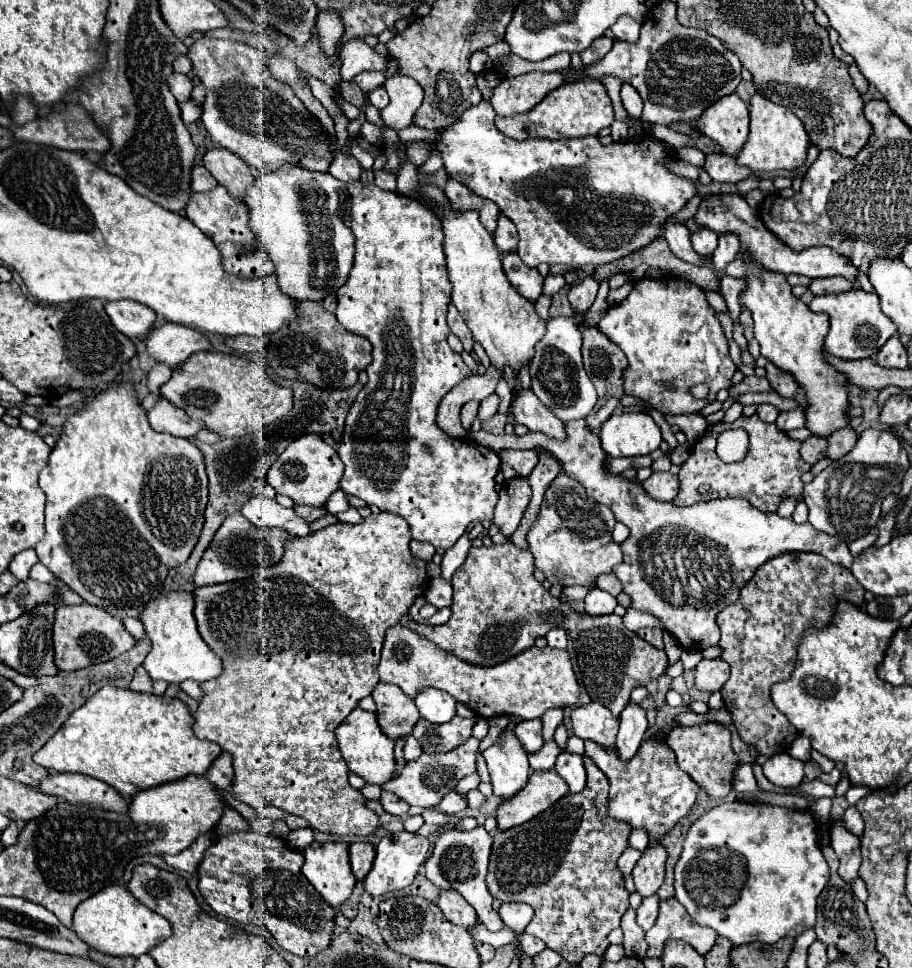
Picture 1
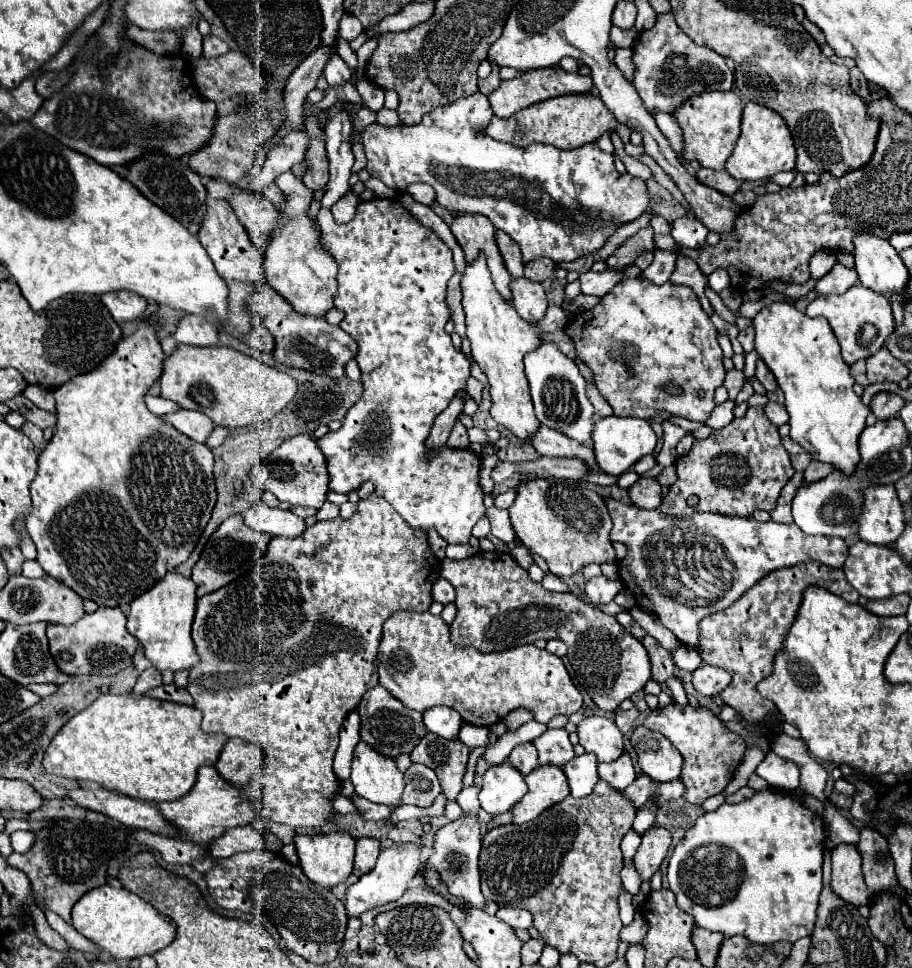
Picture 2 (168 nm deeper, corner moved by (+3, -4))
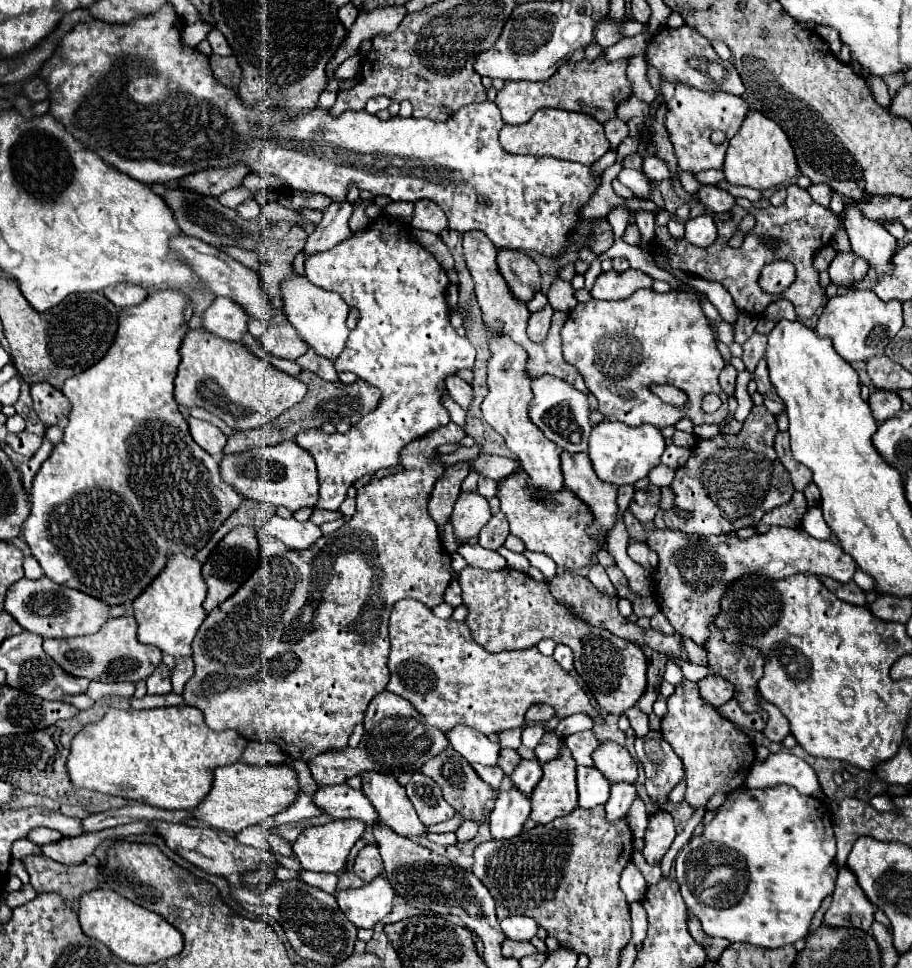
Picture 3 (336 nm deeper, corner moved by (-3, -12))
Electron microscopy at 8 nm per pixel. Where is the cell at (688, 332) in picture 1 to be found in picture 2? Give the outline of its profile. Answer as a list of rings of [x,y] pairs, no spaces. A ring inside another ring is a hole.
[[[646,277],[624,279],[620,285],[616,285],[616,289],[612,289],[612,293],[602,297],[598,305],[574,315],[564,331],[576,345],[576,357],[592,369],[594,383],[614,409],[614,415],[640,417],[650,421],[656,413],[666,411],[690,421],[704,423],[716,407],[714,391],[724,383],[726,375],[722,365],[722,349],[716,339],[718,331],[714,323],[704,313],[698,297],[690,287],[674,285],[670,281],[664,285],[654,285]],[[666,383],[680,385],[684,389],[682,395],[668,395],[662,389]],[[698,391],[704,391],[704,397],[698,397]]]

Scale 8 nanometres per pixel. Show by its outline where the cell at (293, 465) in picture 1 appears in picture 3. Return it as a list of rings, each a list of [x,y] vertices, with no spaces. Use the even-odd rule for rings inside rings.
[[[282,441],[274,447],[262,447],[254,451],[224,455],[220,463],[220,473],[226,483],[230,483],[240,495],[246,495],[250,499],[272,503],[272,505],[284,505],[288,511],[298,509],[314,509],[320,495],[320,483],[318,483],[318,471],[314,457],[302,449],[294,441]]]

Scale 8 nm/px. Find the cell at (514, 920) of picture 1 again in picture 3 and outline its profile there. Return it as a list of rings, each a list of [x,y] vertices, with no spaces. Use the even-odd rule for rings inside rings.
[[[510,915],[506,919],[500,921],[500,929],[504,931],[504,935],[508,939],[516,939],[516,941],[530,941],[536,931],[538,931],[538,923],[532,917],[524,917],[524,915]]]

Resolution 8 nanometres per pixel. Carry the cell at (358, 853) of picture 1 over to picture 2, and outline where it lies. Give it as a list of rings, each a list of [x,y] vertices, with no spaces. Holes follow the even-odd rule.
[[[362,837],[356,841],[356,857],[354,857],[354,875],[362,877],[364,873],[368,873],[378,859],[380,853],[380,841],[372,839],[372,837]]]

